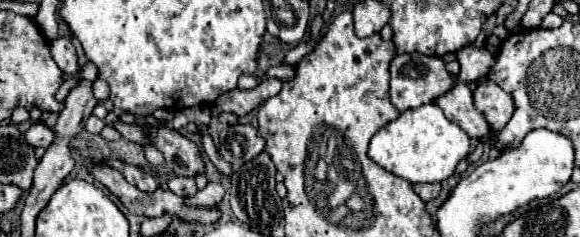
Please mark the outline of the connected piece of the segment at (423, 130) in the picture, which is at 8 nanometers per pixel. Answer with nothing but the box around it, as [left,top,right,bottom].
[367,103,469,183]

